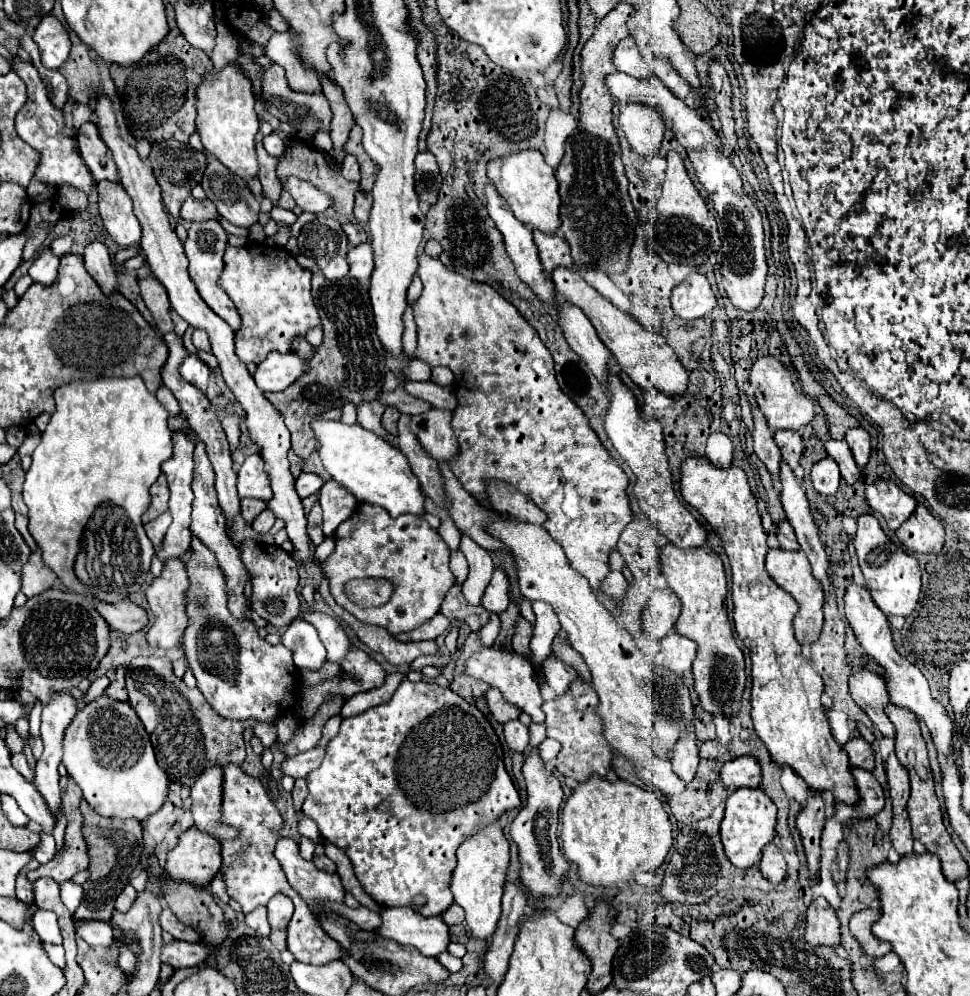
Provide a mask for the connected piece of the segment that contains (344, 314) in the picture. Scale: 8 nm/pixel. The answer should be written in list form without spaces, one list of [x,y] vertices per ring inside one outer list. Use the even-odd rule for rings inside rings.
[[[302,254],[296,256],[300,266],[312,270],[312,296],[318,304],[318,314],[324,326],[324,344],[314,348],[314,358],[310,360],[310,370],[304,378],[298,378],[292,386],[282,392],[264,394],[270,404],[282,414],[284,424],[292,434],[292,450],[300,458],[308,458],[314,450],[316,440],[310,428],[310,422],[326,412],[332,406],[344,404],[344,396],[348,402],[360,404],[378,398],[382,390],[382,378],[386,374],[386,350],[376,336],[376,324],[372,322],[372,306],[368,298],[368,284],[352,282],[352,278],[342,278],[336,282],[328,282],[316,266],[312,266],[310,258]]]

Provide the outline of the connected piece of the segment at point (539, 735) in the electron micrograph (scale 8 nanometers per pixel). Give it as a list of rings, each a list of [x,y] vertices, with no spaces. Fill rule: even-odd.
[[[532,722],[532,724],[530,724],[530,746],[526,748],[524,754],[528,754],[530,748],[538,746],[544,738],[546,738],[546,726],[544,726],[544,724],[536,724],[536,722]]]

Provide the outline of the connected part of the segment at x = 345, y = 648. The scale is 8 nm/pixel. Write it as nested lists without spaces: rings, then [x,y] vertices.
[[[304,612],[304,618],[316,626],[318,636],[328,650],[328,662],[342,664],[342,660],[350,652],[350,640],[342,626],[332,616],[320,612]]]

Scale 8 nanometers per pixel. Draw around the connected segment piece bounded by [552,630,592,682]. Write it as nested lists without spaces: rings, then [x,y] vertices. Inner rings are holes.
[[[560,630],[560,632],[556,634],[552,652],[554,652],[554,656],[556,656],[558,660],[562,660],[564,664],[572,666],[572,668],[578,672],[578,676],[584,678],[584,682],[592,682],[590,670],[588,670],[588,666],[586,666],[586,662],[584,662],[584,658],[582,658],[582,654],[578,654],[578,652],[570,646],[570,640],[568,640],[568,636],[566,636],[564,630]]]

